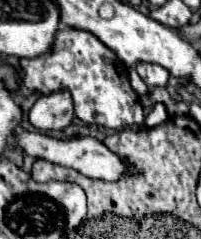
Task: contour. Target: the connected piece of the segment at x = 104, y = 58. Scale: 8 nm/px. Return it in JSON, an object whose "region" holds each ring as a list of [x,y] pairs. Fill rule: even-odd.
{"region":[[[63,26],[57,30],[45,54],[35,58],[21,58],[19,66],[23,68],[23,84],[31,92],[53,94],[67,90],[73,98],[75,116],[85,124],[97,124],[111,130],[125,130],[133,124],[139,126],[145,120],[139,96],[129,84],[127,68],[91,32],[71,30]]]}

